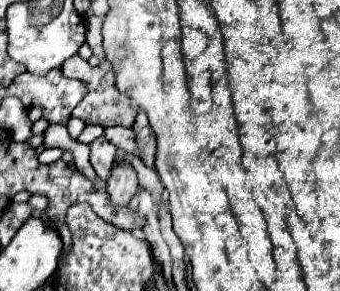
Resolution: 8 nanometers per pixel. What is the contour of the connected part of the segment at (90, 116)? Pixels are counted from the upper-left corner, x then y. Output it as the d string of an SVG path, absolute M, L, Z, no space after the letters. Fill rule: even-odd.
M76 54L76 56L68 58L68 60L62 64L62 74L64 74L66 78L84 80L86 86L88 86L86 98L82 98L82 102L72 110L72 116L74 116L74 118L84 120L86 124L100 124L100 126L104 126L104 128L113 126L130 128L130 126L134 124L136 108L130 104L130 98L116 88L114 70L112 70L112 64L110 64L108 60L102 60L98 66L90 66L86 60L82 60L82 58Z

